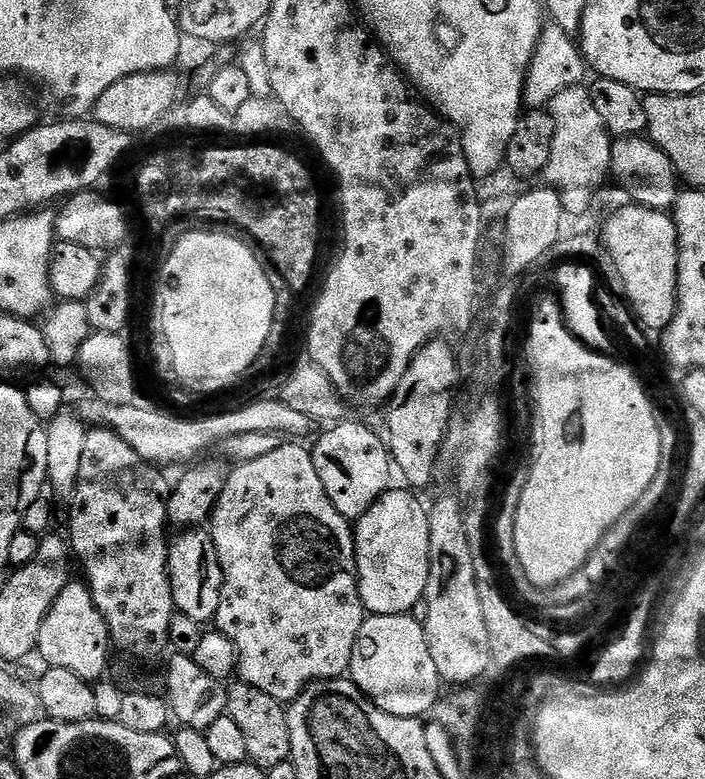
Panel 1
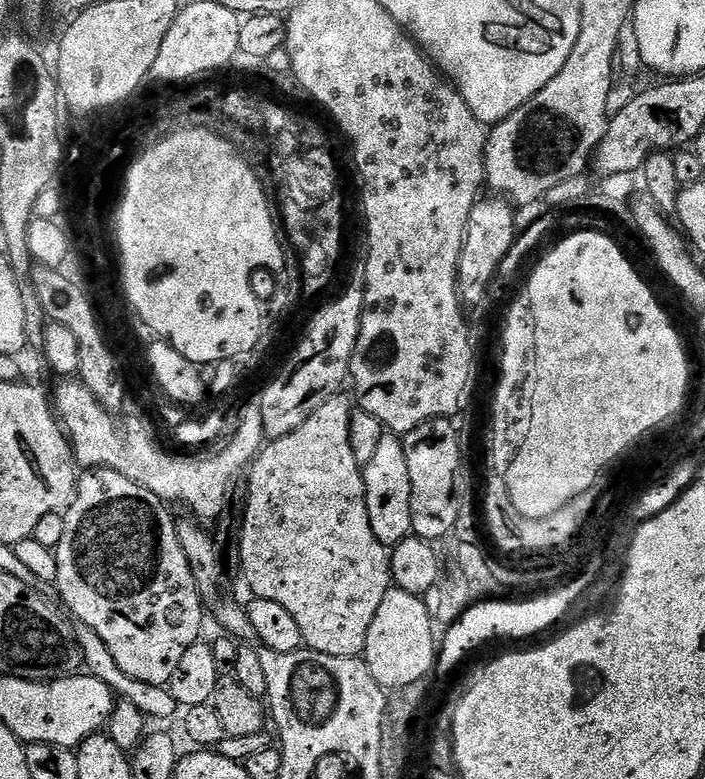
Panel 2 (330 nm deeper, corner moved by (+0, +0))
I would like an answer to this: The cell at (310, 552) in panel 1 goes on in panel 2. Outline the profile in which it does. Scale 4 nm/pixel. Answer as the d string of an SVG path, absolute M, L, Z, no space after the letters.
M340 394L318 405L314 414L298 426L290 434L277 440L268 440L260 452L255 456L247 469L248 501L244 504L244 525L240 528L240 568L244 571L244 578L248 582L251 595L258 600L278 602L289 614L294 614L294 622L302 630L305 645L313 652L330 654L338 658L359 657L366 646L366 634L370 634L370 622L374 622L374 614L378 614L378 606L382 606L382 598L392 591L392 558L390 550L378 538L374 538L374 530L370 530L370 514L366 510L366 490L364 489L364 474L355 457L354 446L351 444L351 420L354 408L351 403L340 397Z

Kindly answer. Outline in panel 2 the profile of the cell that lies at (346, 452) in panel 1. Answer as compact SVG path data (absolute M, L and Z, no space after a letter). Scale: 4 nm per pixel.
M384 434L375 451L374 458L362 468L364 489L366 490L366 510L370 514L370 530L374 530L374 538L382 542L389 550L401 544L407 536L413 535L412 507L410 506L410 466L406 466L406 450L403 439L396 434Z

